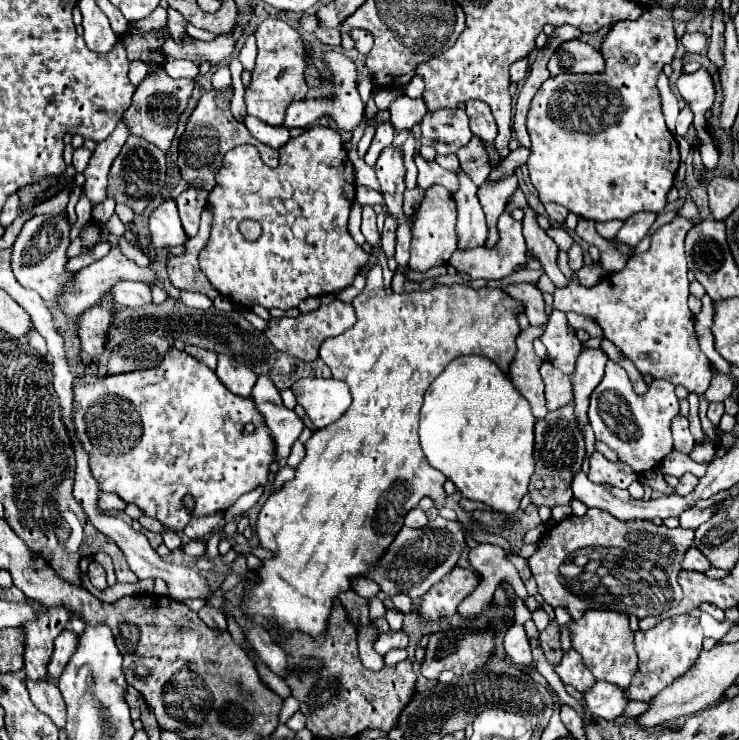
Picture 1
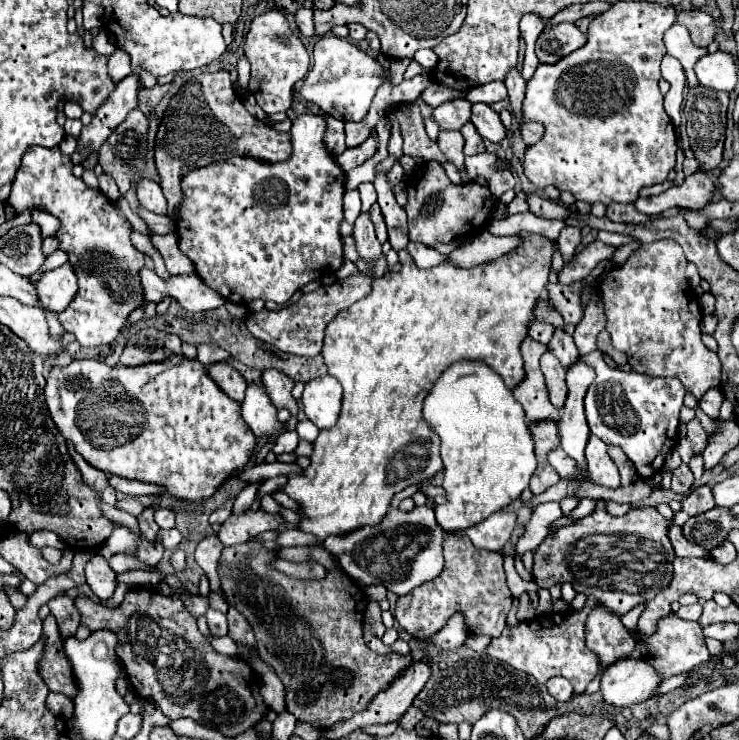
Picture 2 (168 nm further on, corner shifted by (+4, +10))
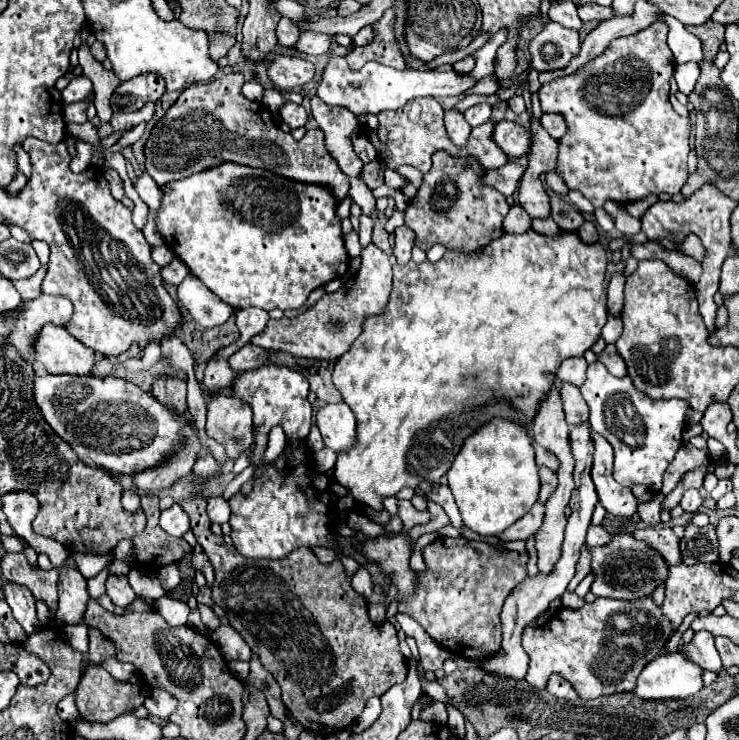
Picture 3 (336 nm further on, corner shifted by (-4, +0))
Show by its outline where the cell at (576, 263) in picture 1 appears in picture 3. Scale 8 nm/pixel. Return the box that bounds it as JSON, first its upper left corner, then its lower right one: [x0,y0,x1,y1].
[577,220,599,244]

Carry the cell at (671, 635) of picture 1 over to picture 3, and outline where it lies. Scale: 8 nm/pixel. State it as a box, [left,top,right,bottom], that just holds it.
[679,630,721,672]

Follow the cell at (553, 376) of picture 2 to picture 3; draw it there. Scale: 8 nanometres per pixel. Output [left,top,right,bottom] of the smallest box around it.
[561,382,589,426]

